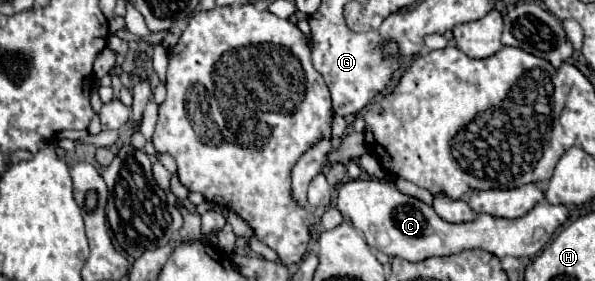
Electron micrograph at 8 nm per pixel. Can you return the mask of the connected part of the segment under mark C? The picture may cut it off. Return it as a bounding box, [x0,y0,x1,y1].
[337,179,567,263]

